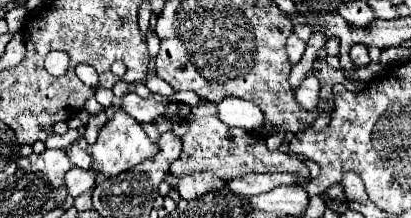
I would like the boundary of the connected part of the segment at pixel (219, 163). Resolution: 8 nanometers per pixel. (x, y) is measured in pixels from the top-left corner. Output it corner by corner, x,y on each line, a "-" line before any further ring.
207,102
201,106
191,108
189,116
189,132
181,138
183,140
183,152
177,162
171,166
171,174
175,178
209,172
213,176
219,176
223,180
231,180
235,176
243,176
249,172
297,172
298,183
309,181
309,170
305,163
297,158
289,158
283,152
271,152
267,148
265,140
256,138
243,128
231,128
223,124
217,118
215,104

